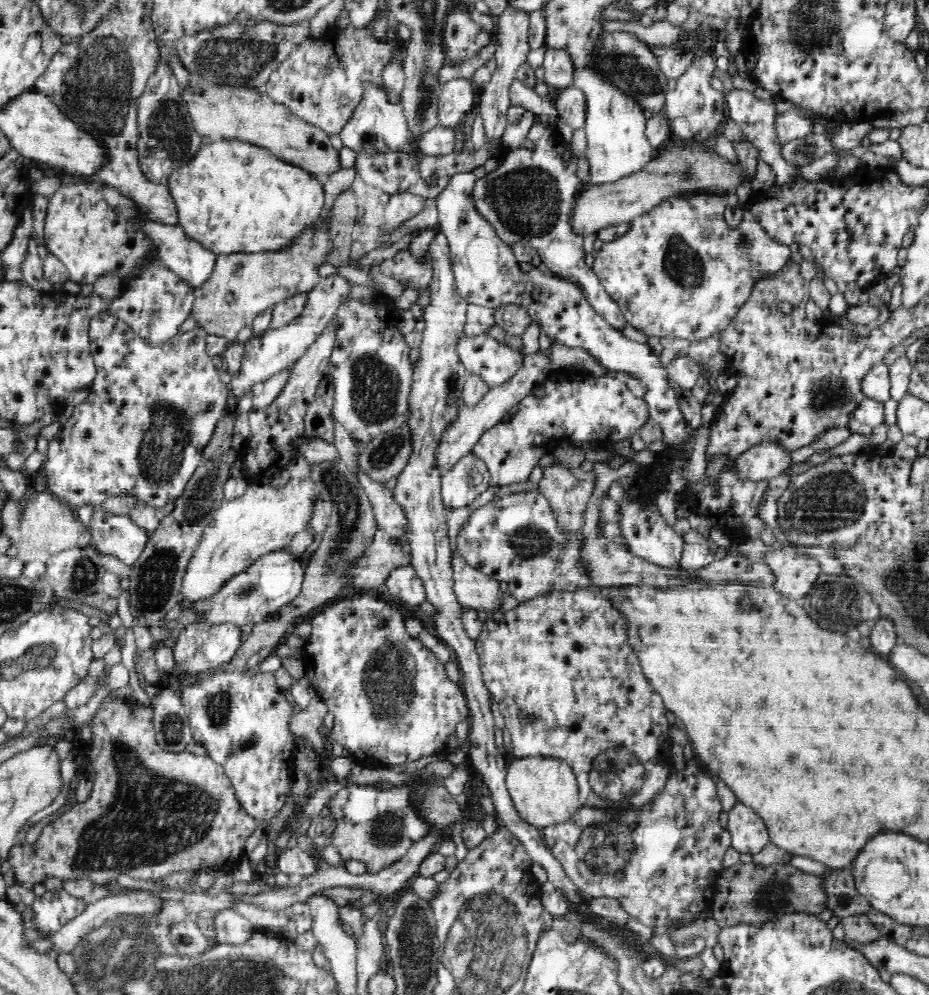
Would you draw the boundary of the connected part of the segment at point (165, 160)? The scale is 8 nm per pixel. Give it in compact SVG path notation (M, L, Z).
M164 58L156 59L155 69L148 77L144 92L137 98L136 110L140 167L150 181L168 185L172 172L176 168L184 167L184 164L188 164L196 156L202 147L203 136L196 131L172 66Z

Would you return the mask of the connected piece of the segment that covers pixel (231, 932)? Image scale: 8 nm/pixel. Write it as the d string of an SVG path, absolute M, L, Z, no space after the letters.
M219 909L214 914L212 922L214 922L214 932L216 932L215 940L224 945L238 946L256 930L236 910Z

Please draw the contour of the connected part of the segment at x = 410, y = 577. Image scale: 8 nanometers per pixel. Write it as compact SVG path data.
M411 563L391 570L382 591L399 604L407 603L412 607L420 607L426 601L421 578Z

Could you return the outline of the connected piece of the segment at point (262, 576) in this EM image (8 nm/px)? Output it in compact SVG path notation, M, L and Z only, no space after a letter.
M286 546L285 548L282 548L282 550L278 550L278 552L272 552L261 556L247 569L244 569L242 572L234 573L231 577L228 577L228 580L225 580L205 599L198 599L197 601L180 601L178 611L192 611L192 615L196 617L196 624L228 624L241 628L242 626L246 626L246 624L258 627L263 623L270 623L273 619L277 618L281 609L284 609L288 604L291 604L292 600L302 592L304 574L306 574L305 569L302 567L303 558L292 556L288 547L289 546Z

